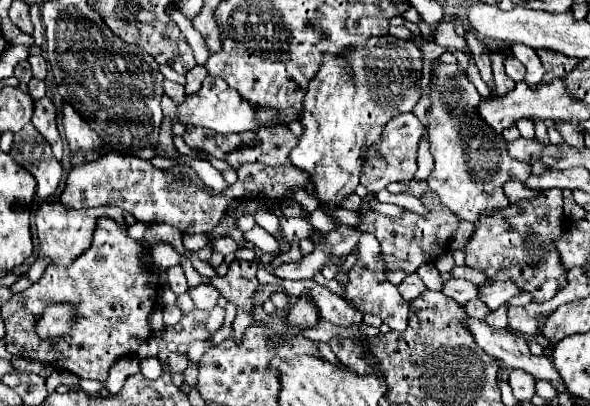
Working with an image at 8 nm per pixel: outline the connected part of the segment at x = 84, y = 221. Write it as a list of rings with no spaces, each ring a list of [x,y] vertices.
[[[57,199],[43,201],[37,207],[35,213],[35,229],[39,237],[39,259],[49,259],[55,265],[71,265],[81,253],[85,253],[91,245],[93,239],[93,229],[95,229],[95,219],[97,217],[111,217],[115,221],[123,221],[123,209],[115,205],[105,205],[97,209],[63,209]]]

